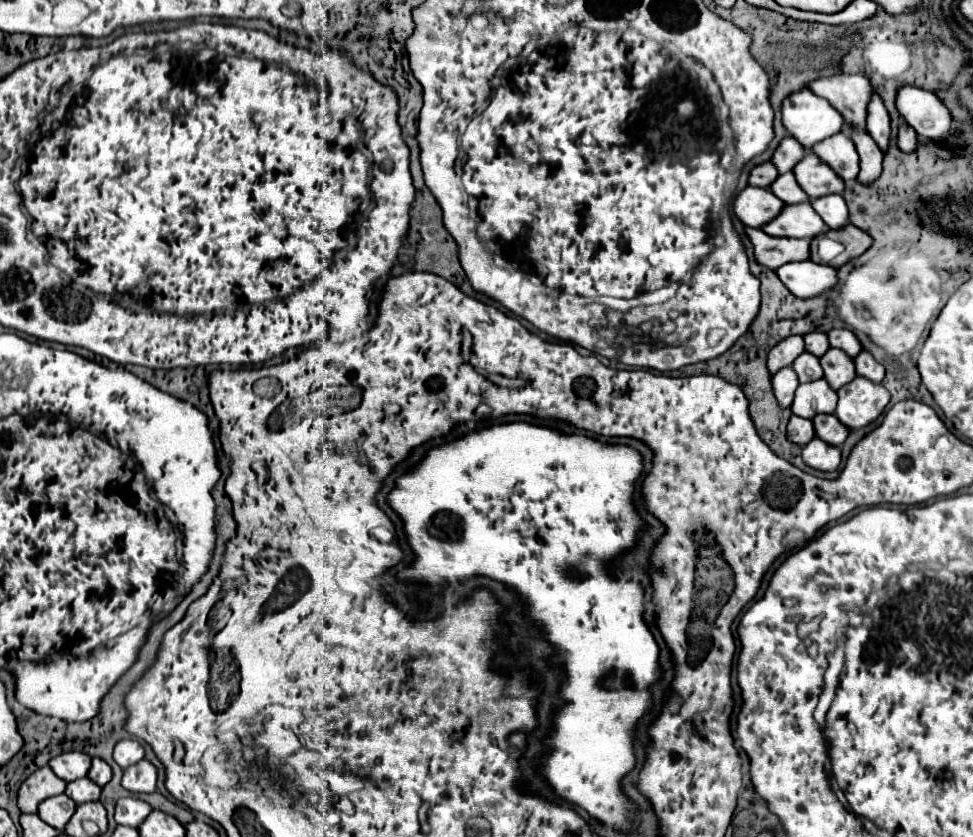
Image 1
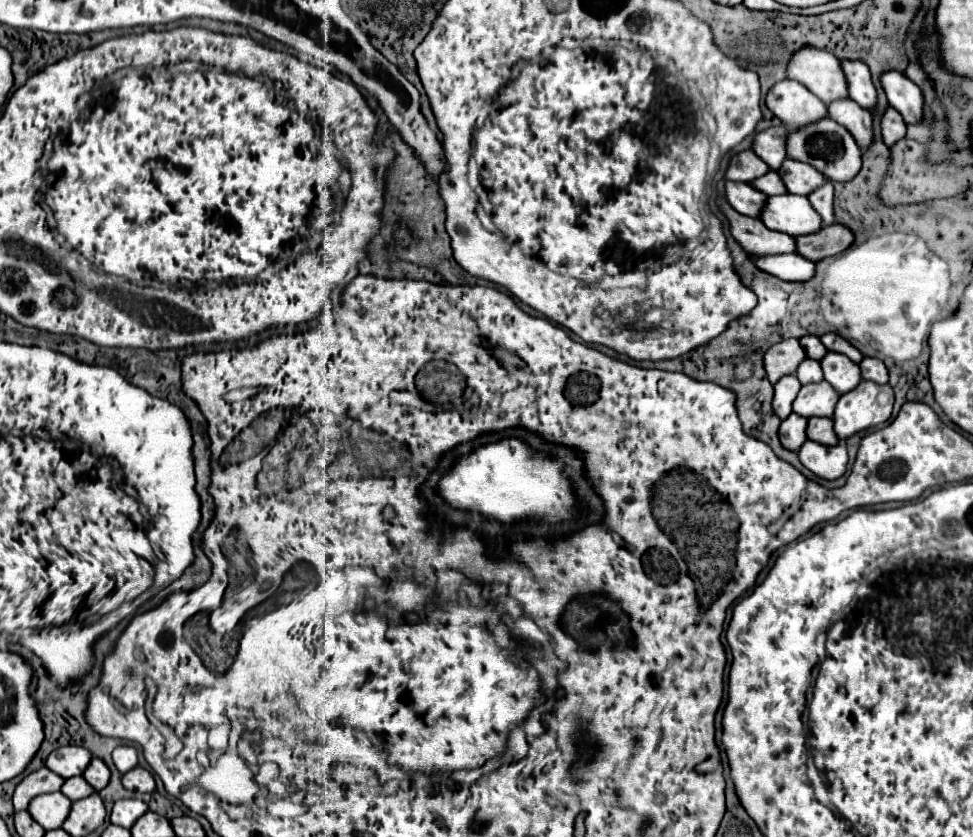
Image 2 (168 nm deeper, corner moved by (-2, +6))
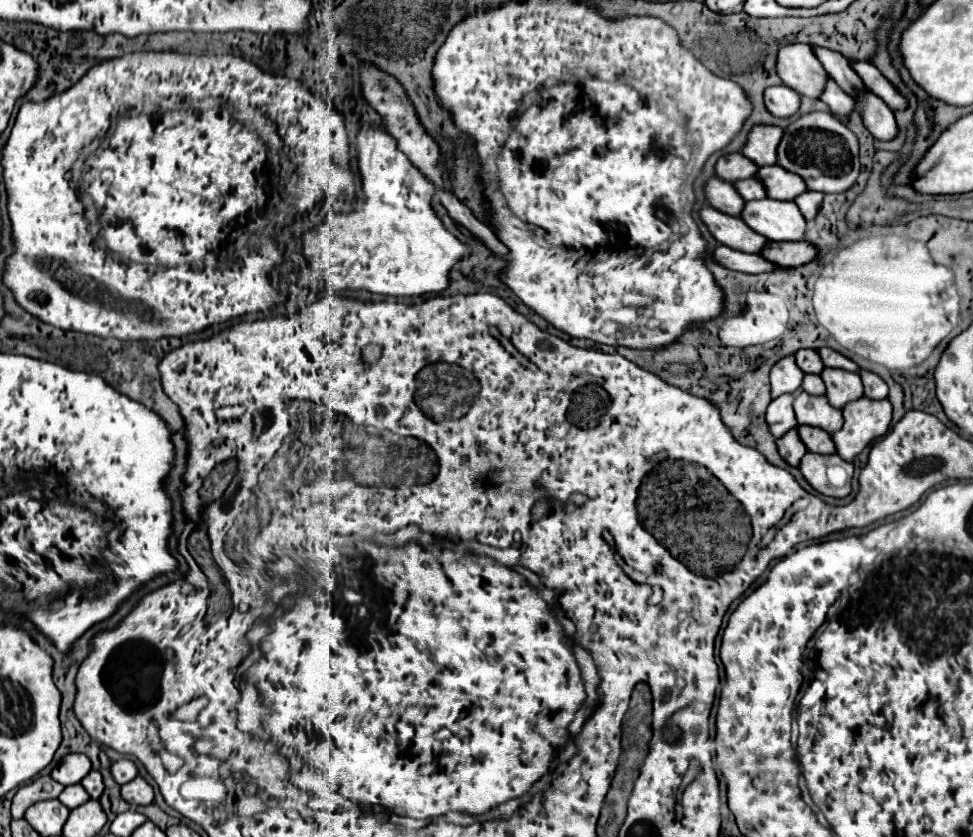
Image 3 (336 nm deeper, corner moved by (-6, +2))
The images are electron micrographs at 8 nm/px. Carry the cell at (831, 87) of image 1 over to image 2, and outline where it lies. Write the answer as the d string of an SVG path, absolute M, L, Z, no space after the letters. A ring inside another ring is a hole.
M810 46L798 50L796 58L788 62L788 78L804 84L824 104L850 98L842 62L824 50L812 50Z

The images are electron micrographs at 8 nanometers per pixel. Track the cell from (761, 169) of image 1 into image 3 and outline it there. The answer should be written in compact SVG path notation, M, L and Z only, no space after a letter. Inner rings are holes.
M740 152L724 154L716 162L716 176L720 176L726 182L752 178L752 176L756 176L756 170L758 170L756 164L752 160L748 160L746 156L742 156Z

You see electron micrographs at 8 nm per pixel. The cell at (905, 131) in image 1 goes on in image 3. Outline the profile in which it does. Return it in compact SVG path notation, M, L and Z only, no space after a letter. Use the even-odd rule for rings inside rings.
M860 92L856 98L856 110L862 116L864 128L876 138L876 140L892 140L898 134L898 126L894 120L894 112L874 96L872 92Z

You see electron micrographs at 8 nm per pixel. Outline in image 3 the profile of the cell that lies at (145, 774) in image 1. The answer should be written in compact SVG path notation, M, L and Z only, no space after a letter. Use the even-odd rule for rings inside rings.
M136 776L132 782L122 786L122 798L130 806L148 806L154 800L154 790L142 776Z

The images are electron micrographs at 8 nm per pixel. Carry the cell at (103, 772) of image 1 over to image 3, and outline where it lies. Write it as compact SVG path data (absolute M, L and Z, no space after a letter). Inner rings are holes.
M92 770L92 772L82 780L82 786L84 786L84 788L86 788L86 792L90 794L90 798L98 800L98 798L100 798L100 794L102 794L102 790L104 790L102 774L100 774L100 772L96 772L96 770Z

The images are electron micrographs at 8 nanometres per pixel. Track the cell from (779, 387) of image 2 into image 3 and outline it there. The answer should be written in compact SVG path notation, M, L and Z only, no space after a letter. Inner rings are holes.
M782 394L780 398L772 400L768 410L766 410L766 422L768 422L768 430L774 438L784 436L788 430L792 430L794 426L798 426L794 414L792 414L792 398L794 394Z

